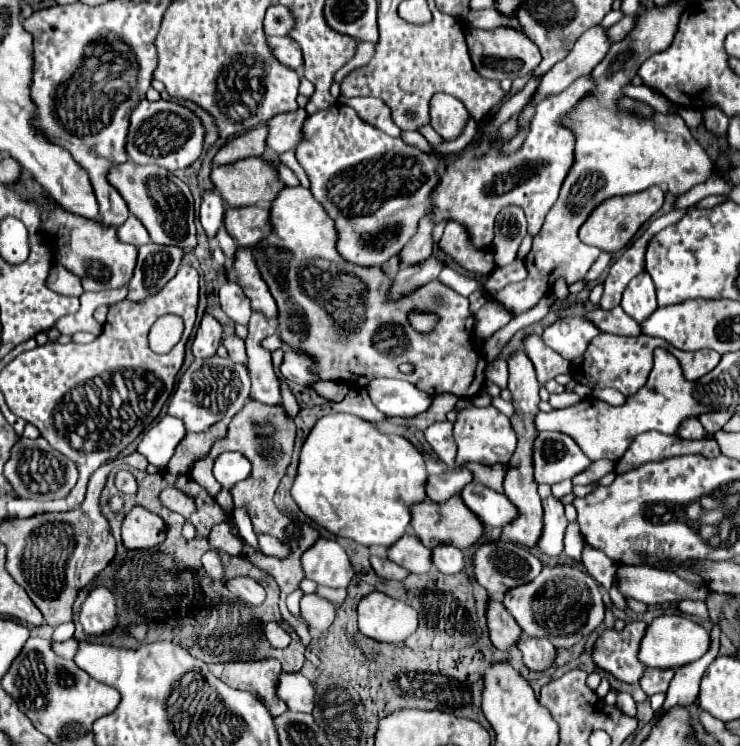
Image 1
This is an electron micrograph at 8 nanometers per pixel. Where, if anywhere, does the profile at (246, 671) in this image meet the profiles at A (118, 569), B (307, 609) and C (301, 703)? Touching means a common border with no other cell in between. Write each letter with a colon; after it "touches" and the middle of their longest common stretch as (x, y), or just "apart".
A: touches (251, 661)
B: apart
C: touches (278, 694)

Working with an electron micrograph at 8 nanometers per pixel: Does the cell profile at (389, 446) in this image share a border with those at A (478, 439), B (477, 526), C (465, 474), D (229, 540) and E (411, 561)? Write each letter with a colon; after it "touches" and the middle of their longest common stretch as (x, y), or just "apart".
A: apart
B: touches (411, 513)
C: touches (425, 488)
D: apart
E: touches (397, 541)

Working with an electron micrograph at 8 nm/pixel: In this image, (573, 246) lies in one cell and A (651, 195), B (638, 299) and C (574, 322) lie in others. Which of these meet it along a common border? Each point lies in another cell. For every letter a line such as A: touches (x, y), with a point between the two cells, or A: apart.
A: touches (600, 204)
B: apart
C: apart

